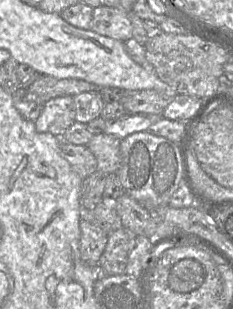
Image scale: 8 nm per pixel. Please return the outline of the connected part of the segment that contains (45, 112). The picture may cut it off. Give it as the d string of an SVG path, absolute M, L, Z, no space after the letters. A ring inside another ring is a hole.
M60 96L43 104L41 114L35 120L38 132L48 132L61 138L76 121L75 103L72 96Z

